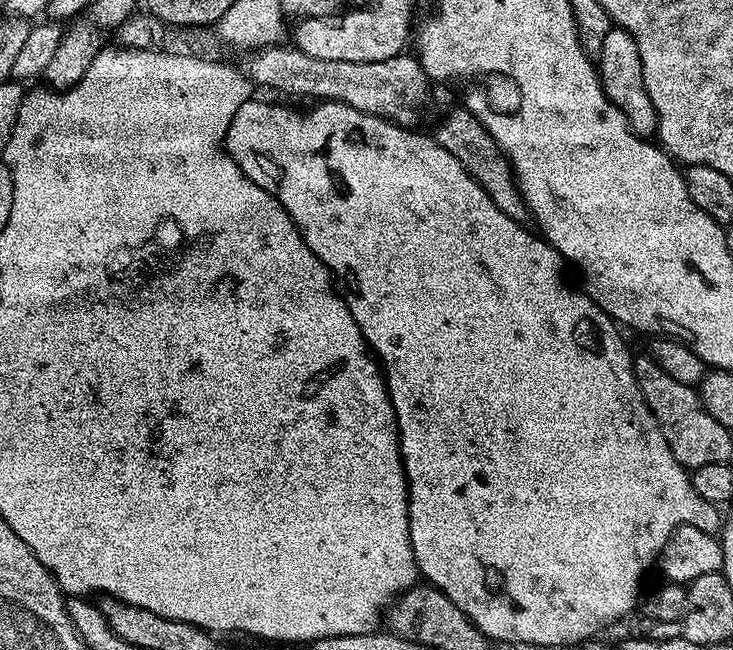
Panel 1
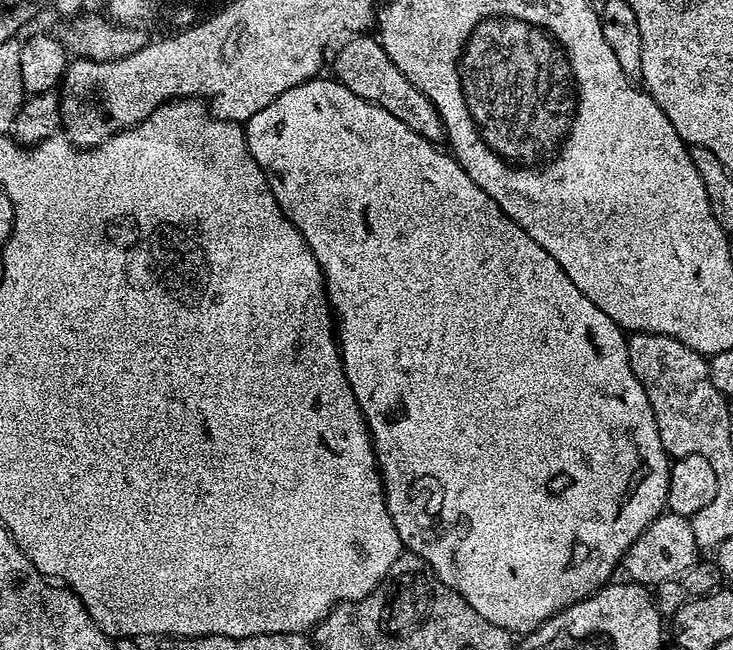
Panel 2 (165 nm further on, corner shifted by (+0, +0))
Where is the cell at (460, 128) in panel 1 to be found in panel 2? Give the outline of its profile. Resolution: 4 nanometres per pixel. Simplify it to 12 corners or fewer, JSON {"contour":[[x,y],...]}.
{"contour":[[375,35],[347,37],[335,79],[414,134],[445,139],[436,107]]}

